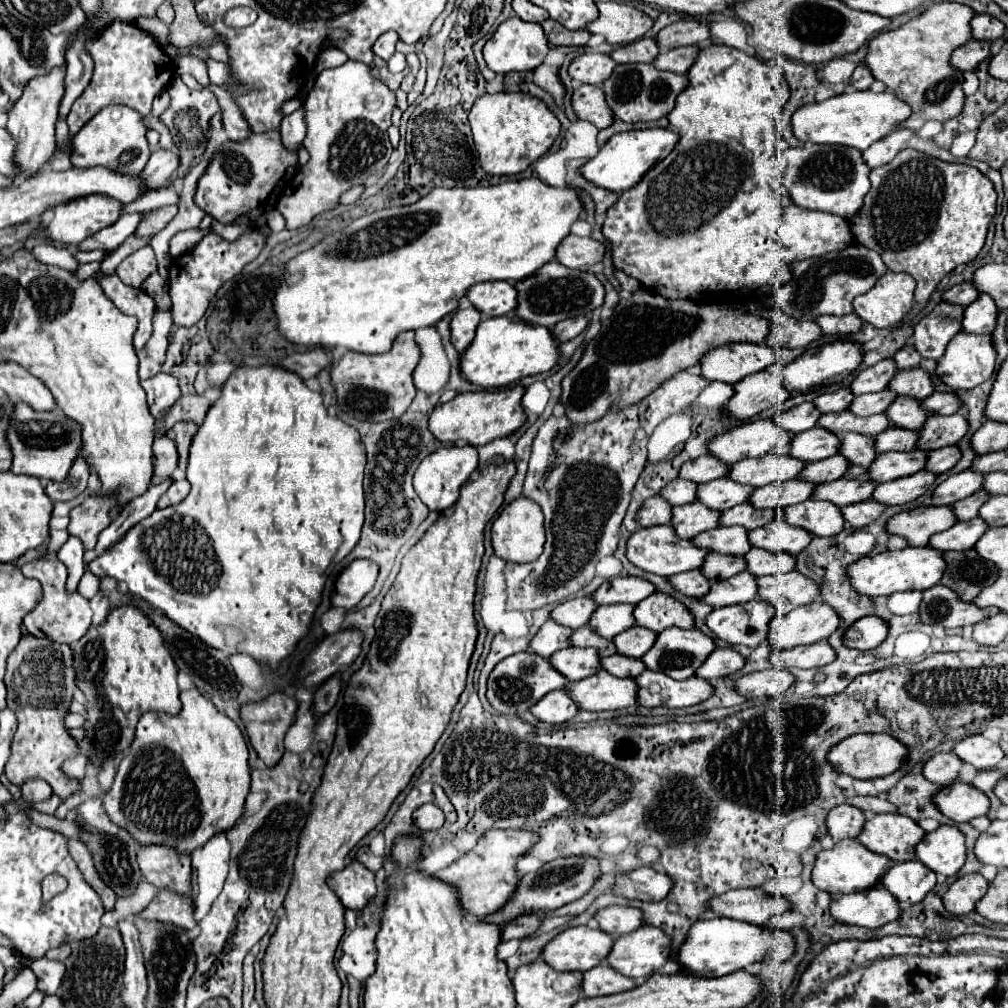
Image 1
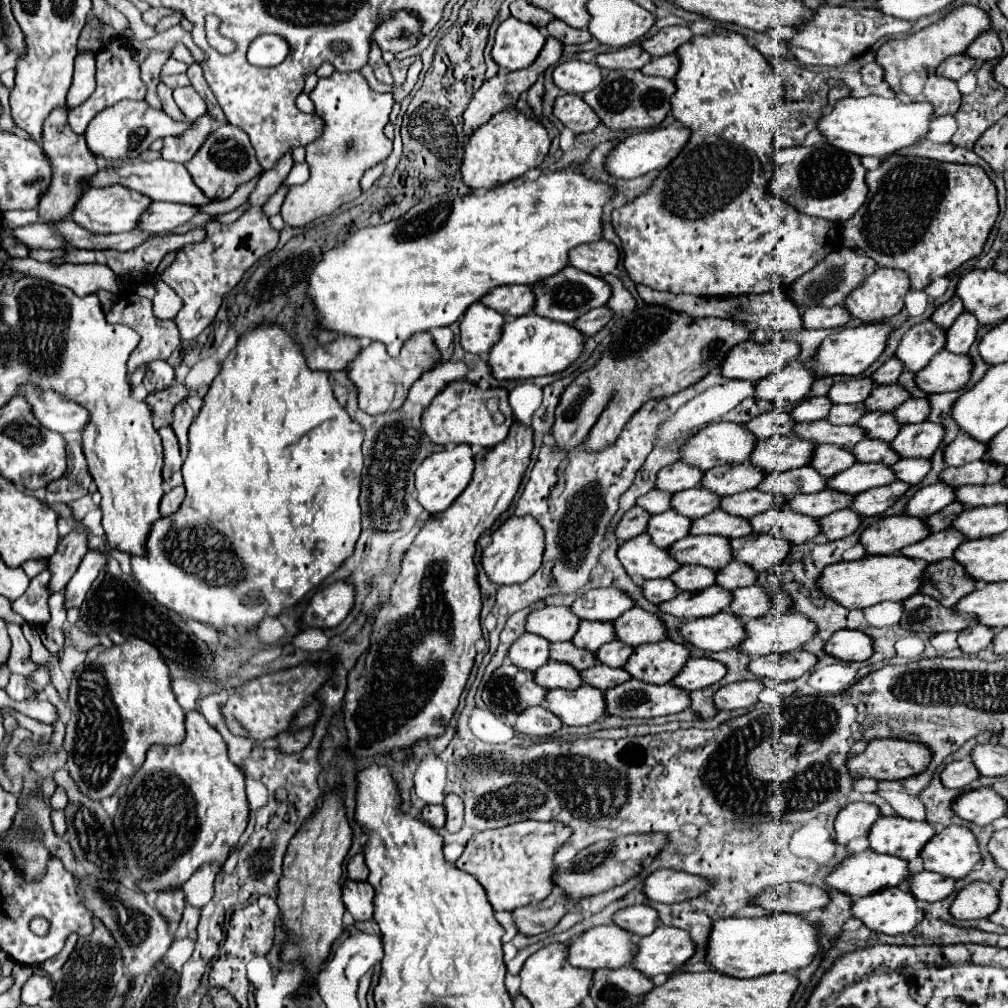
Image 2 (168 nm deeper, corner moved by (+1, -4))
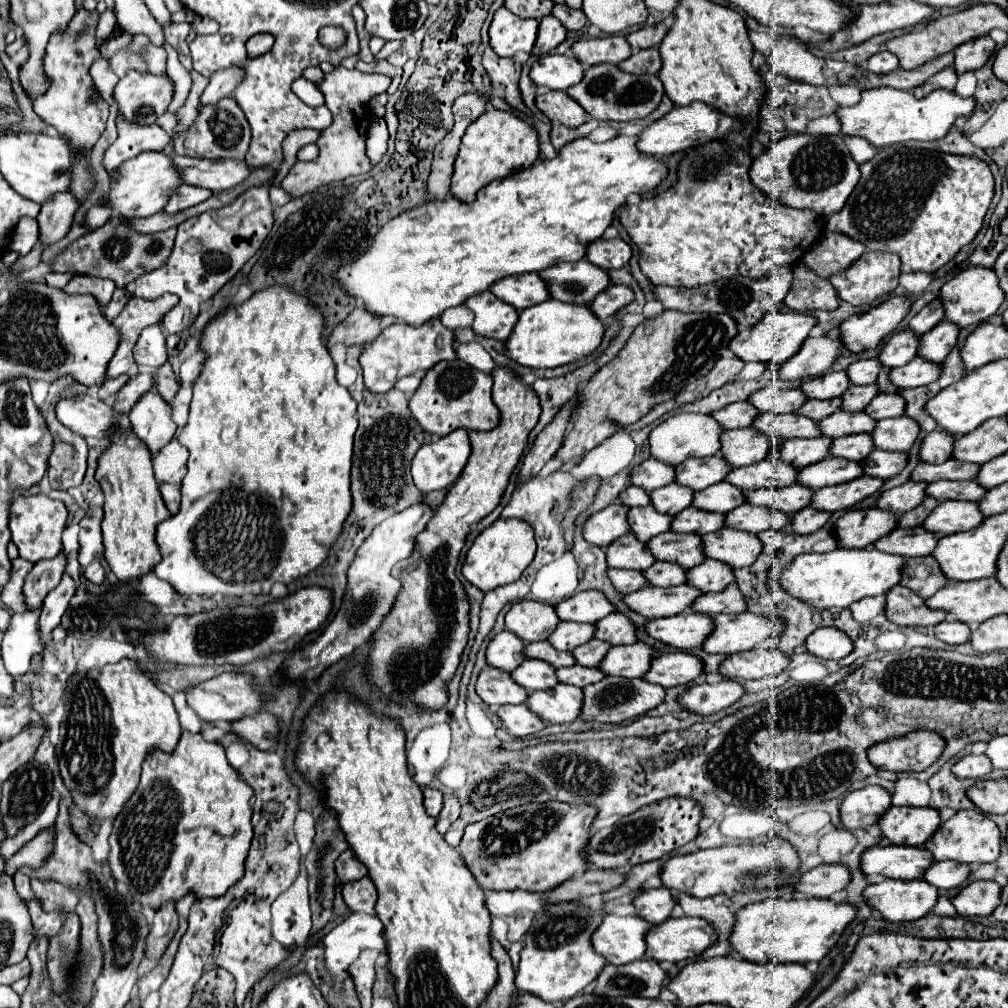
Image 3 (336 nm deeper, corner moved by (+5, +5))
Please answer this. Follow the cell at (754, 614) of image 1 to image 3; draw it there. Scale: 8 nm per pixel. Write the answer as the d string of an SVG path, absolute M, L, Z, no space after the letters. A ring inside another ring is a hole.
M696 611L688 613L678 613L672 617L662 617L662 619L652 619L646 625L646 631L676 649L688 651L692 647L698 647L708 639L708 635L714 631L714 621L712 617Z

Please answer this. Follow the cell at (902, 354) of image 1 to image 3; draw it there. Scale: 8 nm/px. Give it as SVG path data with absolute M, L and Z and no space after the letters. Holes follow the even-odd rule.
M860 359L848 367L848 377L854 385L868 385L876 383L882 363L878 359Z

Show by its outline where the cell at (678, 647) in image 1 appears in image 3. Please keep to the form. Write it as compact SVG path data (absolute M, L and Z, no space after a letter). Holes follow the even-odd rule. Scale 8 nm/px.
M646 643L620 645L620 647L612 647L606 653L604 661L600 663L600 669L604 669L608 675L620 675L630 679L644 677L654 657L656 657L656 649Z

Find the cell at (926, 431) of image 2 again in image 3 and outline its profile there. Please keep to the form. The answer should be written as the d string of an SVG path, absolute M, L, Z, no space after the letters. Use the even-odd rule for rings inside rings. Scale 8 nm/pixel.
M902 415L894 419L880 419L872 433L872 439L876 449L910 451L918 439L918 433L920 433L918 421L912 421L912 417Z

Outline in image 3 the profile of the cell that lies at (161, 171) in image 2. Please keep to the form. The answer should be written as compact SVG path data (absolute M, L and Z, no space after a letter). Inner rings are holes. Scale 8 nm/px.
M172 155L172 165L180 173L182 183L210 189L212 193L232 189L234 185L242 183L250 173L246 161L204 161Z

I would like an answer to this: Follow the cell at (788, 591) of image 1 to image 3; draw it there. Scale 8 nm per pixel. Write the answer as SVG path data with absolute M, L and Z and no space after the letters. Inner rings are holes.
M732 583L720 593L706 593L696 599L696 605L692 605L692 611L706 613L706 615L720 615L720 613L742 613L746 609L746 599L740 593L738 585Z

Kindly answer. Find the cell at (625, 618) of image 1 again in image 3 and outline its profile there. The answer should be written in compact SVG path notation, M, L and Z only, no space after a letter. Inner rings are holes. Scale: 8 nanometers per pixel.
M560 621L556 631L550 635L550 643L556 649L562 651L574 651L578 645L584 645L586 641L590 641L596 633L594 625L580 625L580 623L572 623L572 621Z

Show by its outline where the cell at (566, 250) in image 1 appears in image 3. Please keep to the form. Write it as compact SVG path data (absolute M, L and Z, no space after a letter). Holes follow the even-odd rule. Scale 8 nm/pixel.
M598 239L588 243L586 261L600 269L620 269L628 263L632 249L622 239Z

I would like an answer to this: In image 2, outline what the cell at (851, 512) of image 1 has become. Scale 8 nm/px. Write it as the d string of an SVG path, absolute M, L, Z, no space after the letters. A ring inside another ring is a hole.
M848 508L832 512L824 518L818 520L820 524L820 532L828 538L828 540L838 540L844 536L850 536L858 526L860 526L860 516Z

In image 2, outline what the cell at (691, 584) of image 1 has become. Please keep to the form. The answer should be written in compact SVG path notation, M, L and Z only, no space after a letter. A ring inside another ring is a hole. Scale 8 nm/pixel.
M644 580L642 582L642 594L648 602L658 604L658 602L668 602L670 598L674 598L678 594L678 588L668 580Z

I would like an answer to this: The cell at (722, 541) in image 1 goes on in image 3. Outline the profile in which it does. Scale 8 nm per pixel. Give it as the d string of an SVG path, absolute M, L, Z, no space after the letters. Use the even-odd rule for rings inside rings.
M666 531L650 539L648 549L658 561L672 561L686 569L692 569L706 559L702 537L692 533Z

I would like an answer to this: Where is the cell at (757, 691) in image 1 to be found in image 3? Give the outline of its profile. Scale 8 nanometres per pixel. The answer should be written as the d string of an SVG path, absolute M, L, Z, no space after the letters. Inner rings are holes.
M722 679L714 685L704 683L704 685L690 687L680 697L680 701L684 703L684 707L688 711L694 711L694 713L700 713L700 715L712 715L712 713L718 713L720 709L734 705L744 693L746 691L738 681Z

